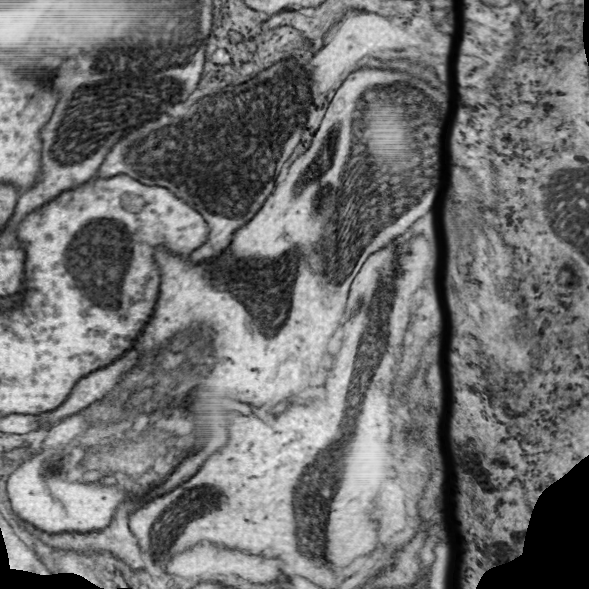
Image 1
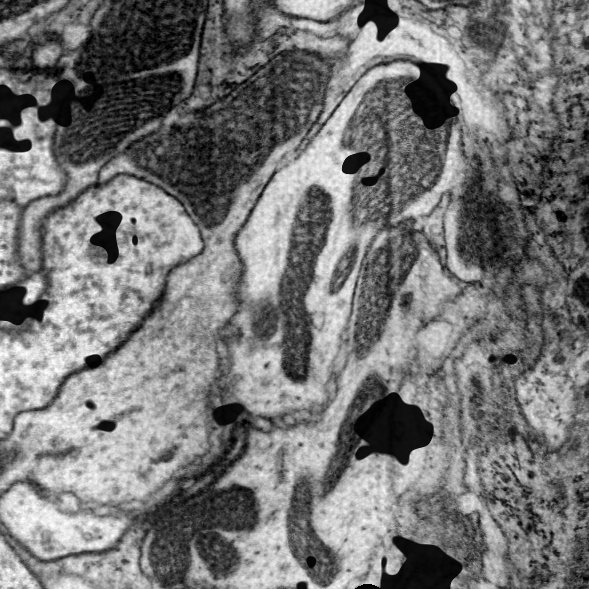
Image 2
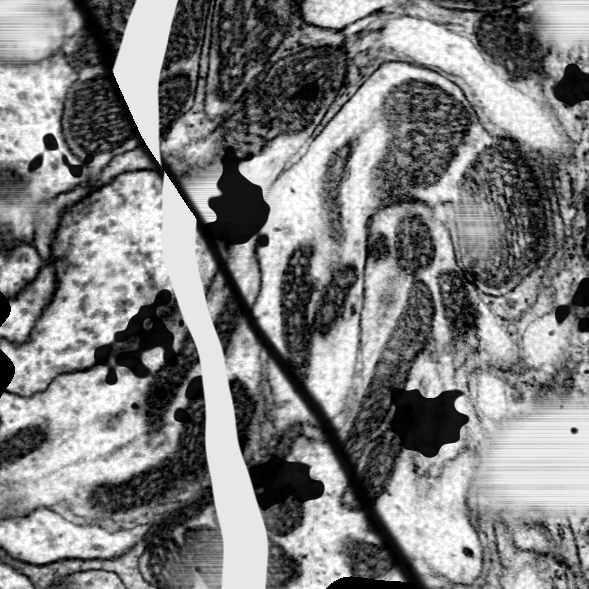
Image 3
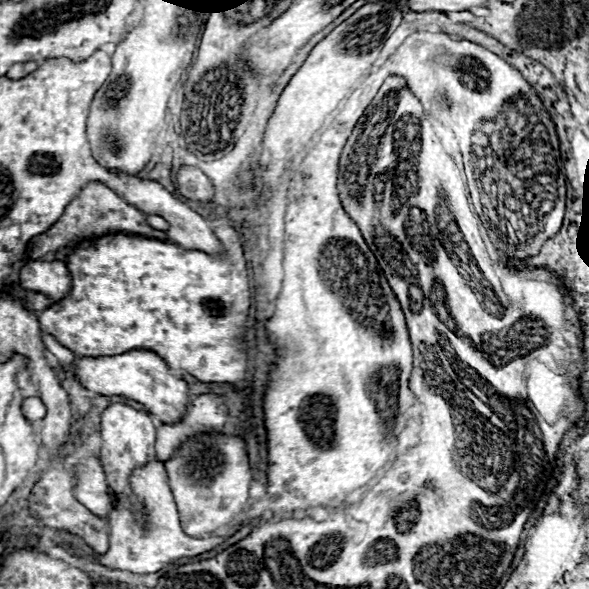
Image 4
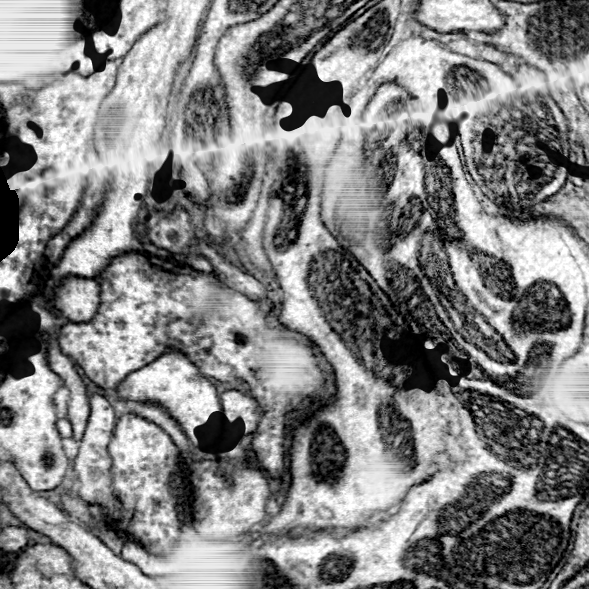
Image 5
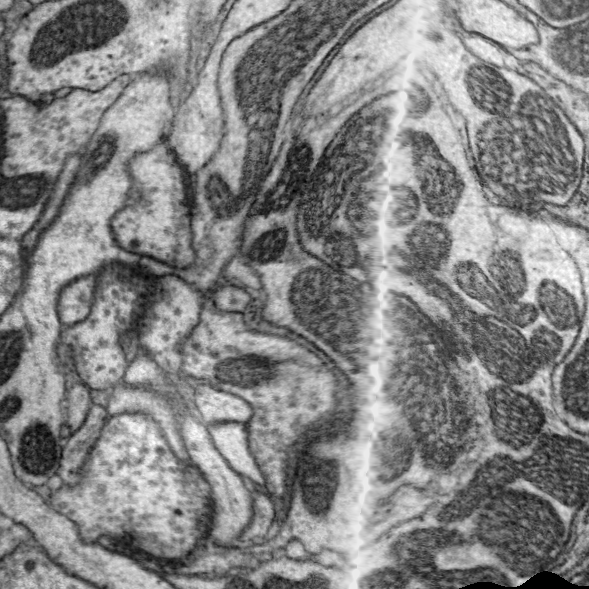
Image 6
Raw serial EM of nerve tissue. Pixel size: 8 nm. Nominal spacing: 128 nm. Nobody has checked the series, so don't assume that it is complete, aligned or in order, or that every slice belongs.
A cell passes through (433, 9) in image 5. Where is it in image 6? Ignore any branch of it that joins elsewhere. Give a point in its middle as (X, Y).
(480, 14)

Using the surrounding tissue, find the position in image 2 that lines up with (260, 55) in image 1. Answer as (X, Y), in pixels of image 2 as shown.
(249, 60)

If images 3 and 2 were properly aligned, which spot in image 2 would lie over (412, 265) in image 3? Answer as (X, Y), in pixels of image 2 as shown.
(405, 260)

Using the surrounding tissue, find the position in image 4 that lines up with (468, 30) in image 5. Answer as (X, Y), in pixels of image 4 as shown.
(479, 10)

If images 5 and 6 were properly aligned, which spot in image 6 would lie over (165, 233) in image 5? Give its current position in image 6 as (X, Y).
(152, 232)

